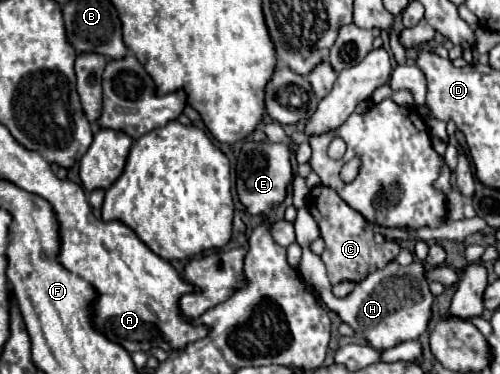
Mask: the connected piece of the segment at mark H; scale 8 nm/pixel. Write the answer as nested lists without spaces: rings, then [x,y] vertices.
[[[306,207],[298,210],[293,224],[296,240],[303,245],[301,246],[303,253],[301,263],[299,263],[299,273],[307,281],[309,289],[313,289],[313,293],[317,293],[319,299],[331,311],[335,311],[351,329],[361,329],[367,345],[371,345],[377,351],[385,351],[385,349],[395,347],[395,345],[399,345],[403,341],[413,341],[421,333],[427,331],[427,323],[431,319],[433,295],[429,291],[429,281],[423,277],[423,271],[425,271],[423,265],[413,261],[411,265],[401,267],[399,263],[391,261],[383,269],[379,269],[379,271],[371,273],[369,277],[365,277],[363,281],[359,281],[355,285],[355,289],[347,297],[337,299],[331,293],[329,279],[325,277],[323,261],[319,259],[319,255],[311,253],[311,249],[309,249],[309,243],[313,241],[311,238],[320,236],[318,225],[315,219],[312,219],[313,216],[307,211]]]

